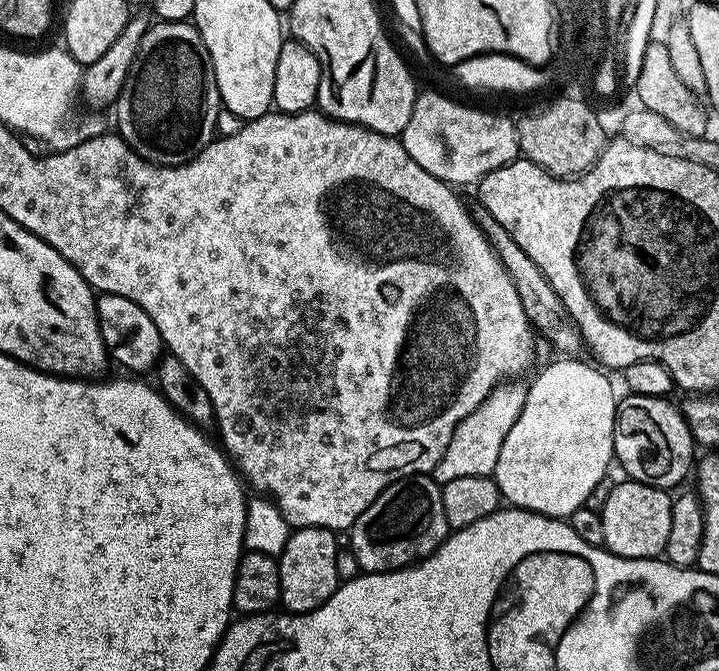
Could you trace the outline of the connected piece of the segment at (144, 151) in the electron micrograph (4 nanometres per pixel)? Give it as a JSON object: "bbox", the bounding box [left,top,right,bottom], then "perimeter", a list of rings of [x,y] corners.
{"bbox":[114,20,222,164],"perimeter":[[[166,20],[149,27],[148,33],[142,38],[142,46],[138,50],[134,66],[118,94],[114,111],[115,131],[143,160],[148,160],[151,164],[185,164],[213,140],[218,132],[216,123],[222,117],[220,91],[214,78],[210,54],[195,23]]]}

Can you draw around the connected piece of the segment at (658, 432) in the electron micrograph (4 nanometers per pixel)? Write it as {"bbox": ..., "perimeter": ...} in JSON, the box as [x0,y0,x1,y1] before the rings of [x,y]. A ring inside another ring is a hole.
{"bbox":[613,395,694,490],"perimeter":[[[625,395],[616,409],[616,425],[613,430],[615,459],[625,468],[631,479],[655,488],[672,490],[684,480],[693,467],[694,441],[683,411],[668,398],[658,396]]]}

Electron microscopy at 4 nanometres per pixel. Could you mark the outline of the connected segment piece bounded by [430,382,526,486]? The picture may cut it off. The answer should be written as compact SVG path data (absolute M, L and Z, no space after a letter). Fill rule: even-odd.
M520 382L497 384L496 389L473 412L458 422L450 438L450 446L446 446L446 454L442 454L442 458L432 468L432 479L443 486L446 482L454 482L454 478L492 476L495 463L498 462L498 452L523 408L525 391L525 385L520 385Z

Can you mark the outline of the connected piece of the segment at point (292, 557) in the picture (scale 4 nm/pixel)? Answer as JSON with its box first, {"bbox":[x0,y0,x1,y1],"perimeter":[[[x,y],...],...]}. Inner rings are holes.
{"bbox":[279,528,340,613],"perimeter":[[[297,528],[289,535],[279,554],[280,604],[289,613],[312,612],[321,608],[336,593],[340,584],[335,556],[338,549],[337,533],[330,528]]]}

